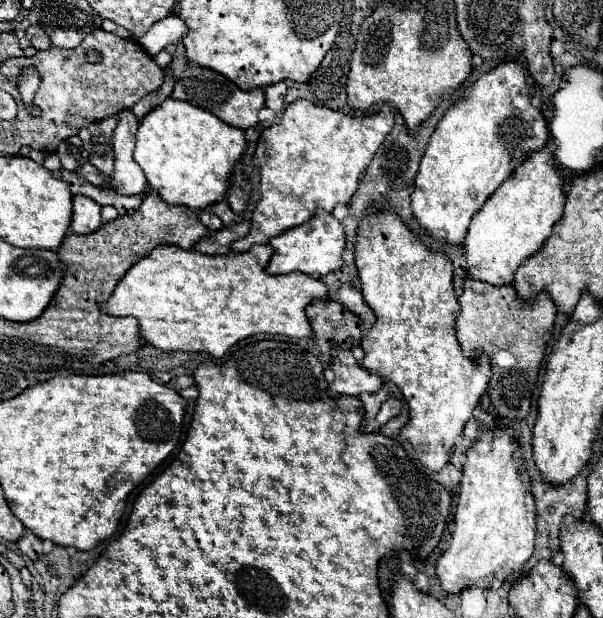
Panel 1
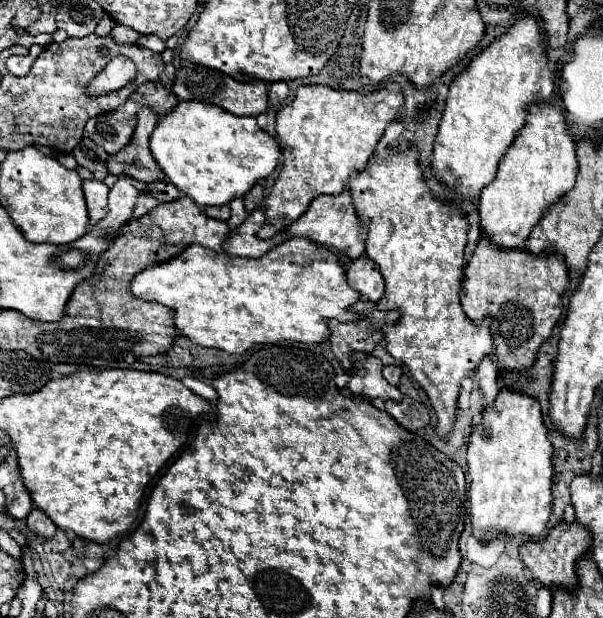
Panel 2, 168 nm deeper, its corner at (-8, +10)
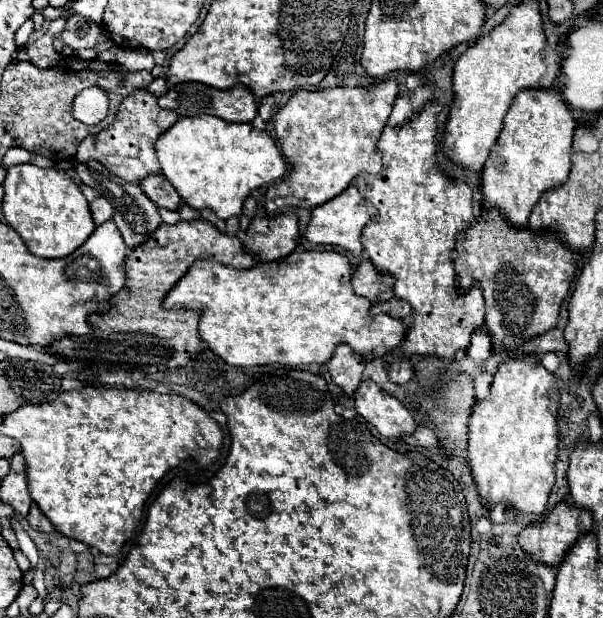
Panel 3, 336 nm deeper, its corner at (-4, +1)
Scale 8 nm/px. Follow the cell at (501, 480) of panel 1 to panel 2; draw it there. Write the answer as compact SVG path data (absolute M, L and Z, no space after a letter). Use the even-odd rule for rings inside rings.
M499 391L495 403L483 411L483 419L471 433L467 449L469 467L469 511L471 511L471 531L473 537L517 537L543 535L551 515L551 455L553 445L547 439L547 427L541 417L541 407L535 399L521 395L517 391Z

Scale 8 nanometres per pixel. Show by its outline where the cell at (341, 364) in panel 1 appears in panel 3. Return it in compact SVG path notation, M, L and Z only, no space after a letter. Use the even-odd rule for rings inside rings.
M369 380L361 382L355 392L355 408L371 426L375 426L381 436L393 442L413 434L417 428L417 422L409 410L397 398L385 394L379 390L379 386L375 386L375 382Z

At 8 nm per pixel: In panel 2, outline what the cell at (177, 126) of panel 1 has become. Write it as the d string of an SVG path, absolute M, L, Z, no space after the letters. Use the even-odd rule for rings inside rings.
M179 101L171 113L159 117L153 135L149 137L149 149L153 159L159 163L167 181L173 183L181 193L191 197L199 207L227 205L235 197L243 197L259 179L271 175L279 161L279 143L257 127L253 117L237 117L219 109L217 105L201 101Z

